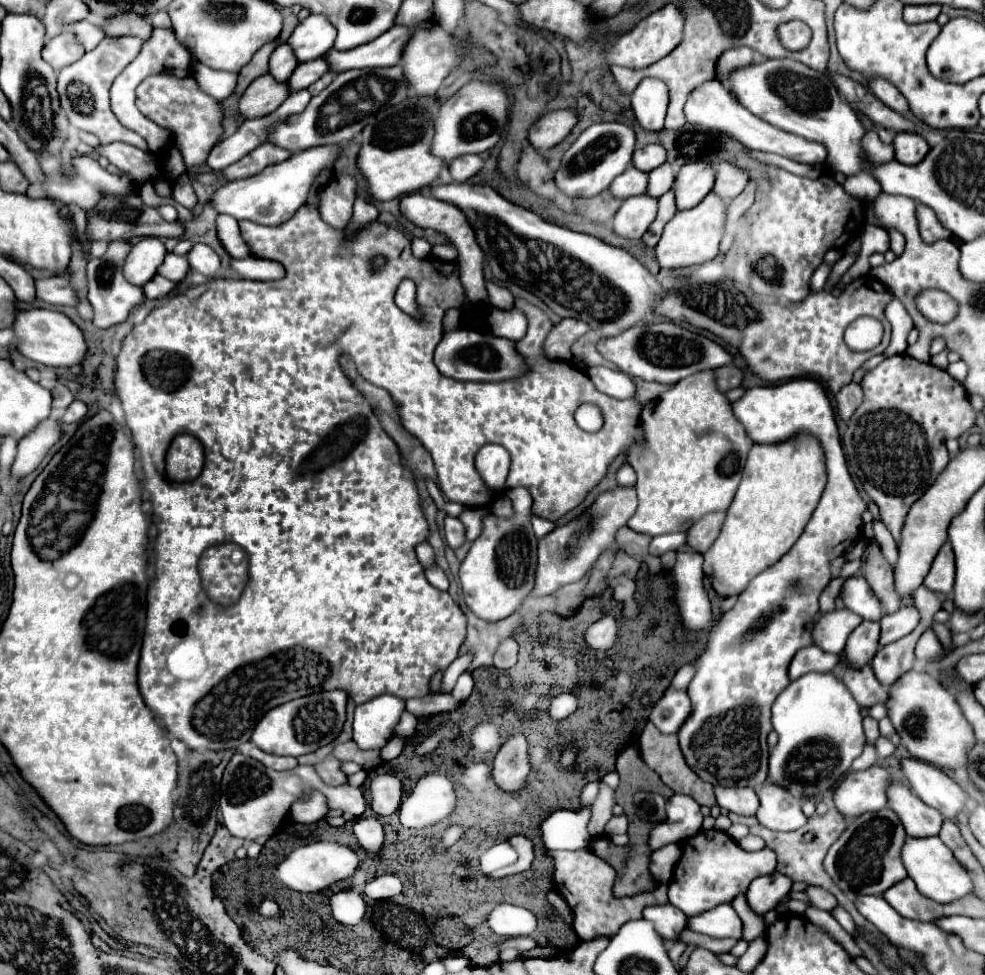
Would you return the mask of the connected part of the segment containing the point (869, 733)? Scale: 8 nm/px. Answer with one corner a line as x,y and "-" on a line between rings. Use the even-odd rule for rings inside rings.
867,716
867,718
863,720
863,728
865,728
867,742
869,742
869,744
875,744
875,740
881,736
881,734
879,734
879,726
877,726
877,720
873,720
871,716

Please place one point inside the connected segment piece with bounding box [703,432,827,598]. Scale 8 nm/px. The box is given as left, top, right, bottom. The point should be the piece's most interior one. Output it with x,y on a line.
782,483

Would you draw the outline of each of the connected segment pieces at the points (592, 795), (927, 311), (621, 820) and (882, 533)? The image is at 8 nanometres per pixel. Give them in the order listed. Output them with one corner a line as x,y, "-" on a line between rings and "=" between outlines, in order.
601,780
589,782
589,784
585,786
585,790
583,790
583,794
581,794
581,806
583,806
583,808
597,798
597,794
599,794
599,784
601,784
=
935,289
922,291
916,296
915,303
923,316
933,322
951,322
959,310
949,294
=
613,816
609,824
605,826
605,832
611,834
625,834
627,832
627,818
625,816
=
877,519
873,520
873,531
874,537
880,544
883,555
894,570
898,559
898,550
893,536
887,530
883,522

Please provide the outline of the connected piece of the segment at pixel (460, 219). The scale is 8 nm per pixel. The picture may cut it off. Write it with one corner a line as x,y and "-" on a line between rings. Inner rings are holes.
413,192
409,196
401,198
401,212
417,226
421,228
433,228
437,232
443,232
451,244
457,246
459,250
459,266
461,266
461,282
465,286
467,298
471,302
487,302
487,291
485,287
485,279
483,275
483,262
485,262
485,252
481,250
481,246
477,244
477,238
473,234
473,228
469,226
465,214
443,200
431,198
431,196
423,196
421,192

